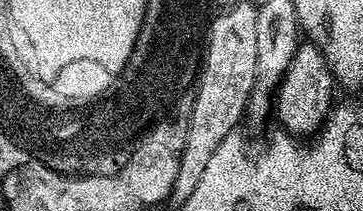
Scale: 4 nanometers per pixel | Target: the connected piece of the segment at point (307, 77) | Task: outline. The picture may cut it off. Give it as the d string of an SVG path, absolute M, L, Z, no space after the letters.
M310 41L300 42L297 53L283 75L277 88L277 115L282 130L296 137L311 137L326 123L328 115L333 110L331 98L335 95L337 80L331 73L322 49Z

